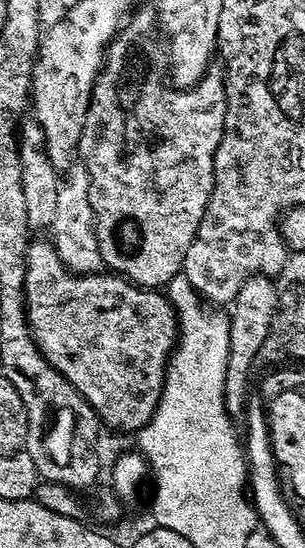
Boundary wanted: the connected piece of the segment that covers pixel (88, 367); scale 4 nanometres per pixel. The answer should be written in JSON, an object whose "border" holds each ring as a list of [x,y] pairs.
{"border":[[[31,239],[30,245],[26,248],[26,273],[24,274],[24,294],[26,295],[26,317],[32,330],[32,338],[36,346],[44,354],[44,358],[57,372],[64,374],[68,382],[86,401],[94,407],[98,413],[99,420],[107,429],[115,428],[118,432],[130,432],[136,434],[152,418],[156,406],[160,402],[162,387],[166,381],[166,366],[170,362],[170,354],[174,350],[174,345],[178,338],[178,316],[174,313],[174,307],[170,304],[169,295],[153,288],[140,288],[137,284],[130,283],[129,280],[117,274],[79,274],[69,272],[60,262],[56,254],[53,243],[49,239]]]}

